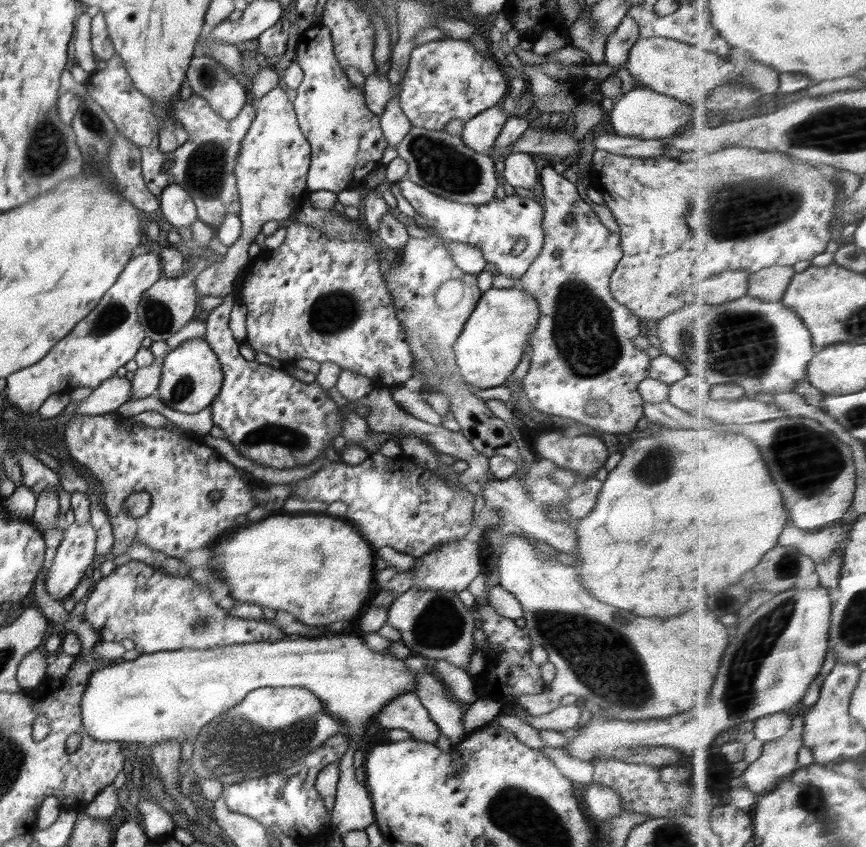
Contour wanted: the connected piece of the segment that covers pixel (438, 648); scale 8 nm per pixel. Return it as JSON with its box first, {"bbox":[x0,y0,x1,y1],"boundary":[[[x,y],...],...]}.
{"bbox":[387,586,479,670],"boundary":[[[412,586],[404,594],[398,595],[387,607],[387,623],[401,633],[401,641],[414,655],[421,655],[430,663],[446,660],[458,668],[466,670],[476,646],[474,631],[479,622],[472,617],[468,608],[451,590],[420,590]]]}

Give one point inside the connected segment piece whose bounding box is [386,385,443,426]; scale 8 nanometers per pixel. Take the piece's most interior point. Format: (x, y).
(411, 402)

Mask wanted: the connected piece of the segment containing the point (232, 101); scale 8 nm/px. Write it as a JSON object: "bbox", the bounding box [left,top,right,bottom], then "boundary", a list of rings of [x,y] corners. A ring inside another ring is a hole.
{"bbox":[185,57,247,120],"boundary":[[[193,57],[185,77],[192,94],[205,98],[212,110],[226,120],[236,118],[246,104],[247,89],[238,83],[237,76],[212,58]]]}

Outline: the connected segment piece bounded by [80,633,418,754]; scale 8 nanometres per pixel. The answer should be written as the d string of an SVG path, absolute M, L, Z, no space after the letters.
M290 634L285 635L284 638L280 640L263 640L262 642L250 642L246 644L229 644L228 646L215 647L206 650L194 650L194 649L182 649L182 650L172 650L172 651L160 651L150 654L140 654L134 660L125 661L121 664L110 663L109 665L97 666L90 675L88 679L88 684L86 685L86 690L84 691L83 697L81 698L81 719L83 728L86 733L92 737L93 740L102 743L120 743L120 744L146 744L147 747L152 747L156 743L162 741L176 741L180 746L183 742L189 742L191 745L196 741L196 737L200 735L200 731L207 726L207 724L219 714L223 714L229 708L234 708L250 691L256 690L257 688L264 687L304 687L310 692L313 692L327 708L327 711L336 717L340 722L346 724L350 730L352 730L352 742L348 746L348 752L354 754L358 744L362 740L362 734L364 734L364 726L368 720L372 720L374 716L380 712L380 709L388 704L389 700L392 700L395 696L402 694L404 691L414 691L417 685L417 674L414 671L410 671L405 663L405 659L396 658L392 656L389 652L376 652L375 650L370 650L367 647L367 643L363 636L360 634L324 634L314 637L304 637L300 634Z

